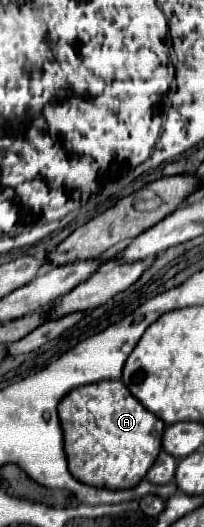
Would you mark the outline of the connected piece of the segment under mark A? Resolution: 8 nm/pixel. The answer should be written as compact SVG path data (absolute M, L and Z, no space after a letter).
M99 381L73 389L59 403L59 419L65 435L65 453L69 461L69 471L75 479L85 485L105 487L105 489L129 489L145 479L153 461L161 453L161 437L165 423L143 409L143 405L125 389L121 381Z

